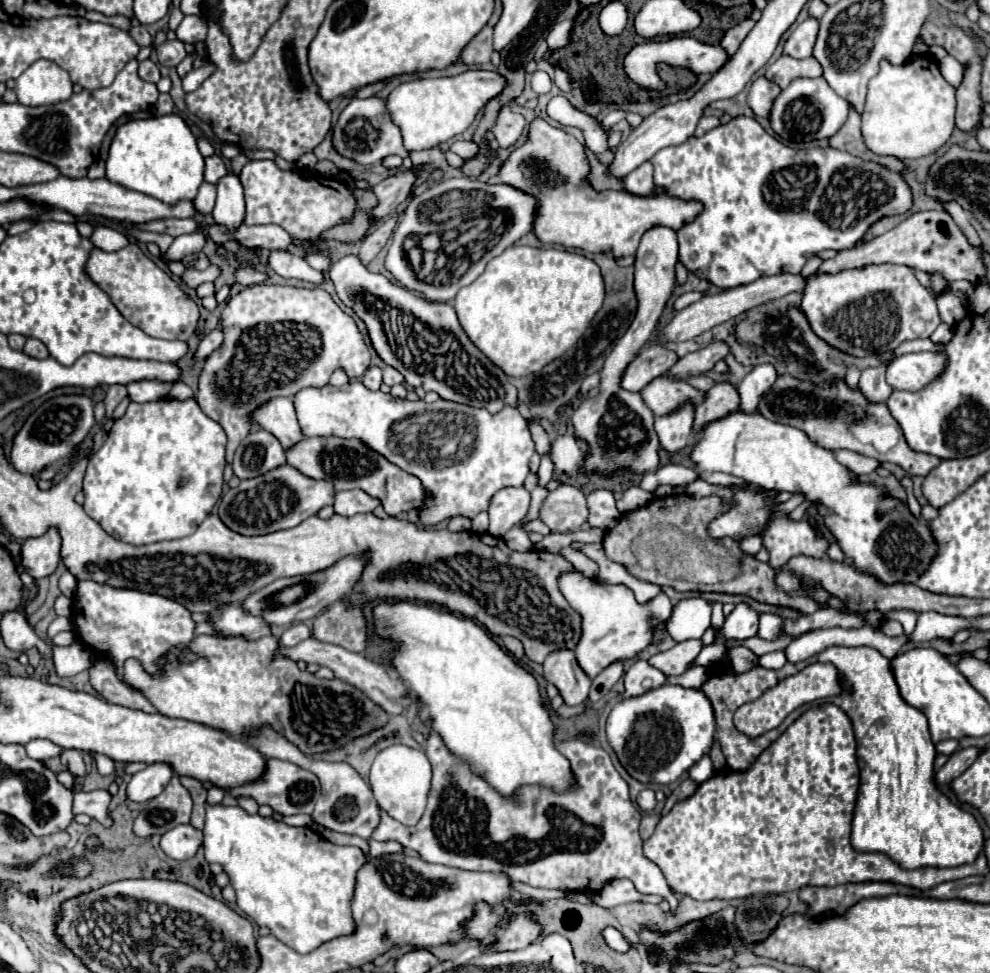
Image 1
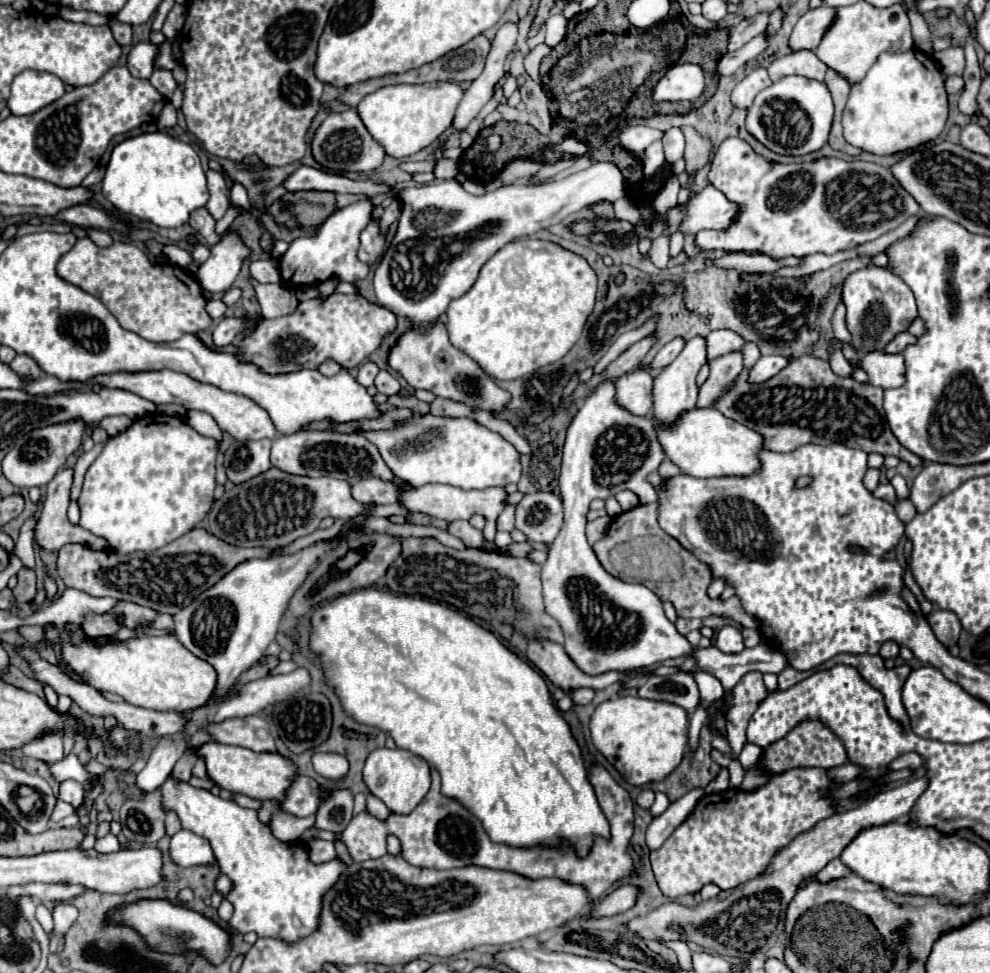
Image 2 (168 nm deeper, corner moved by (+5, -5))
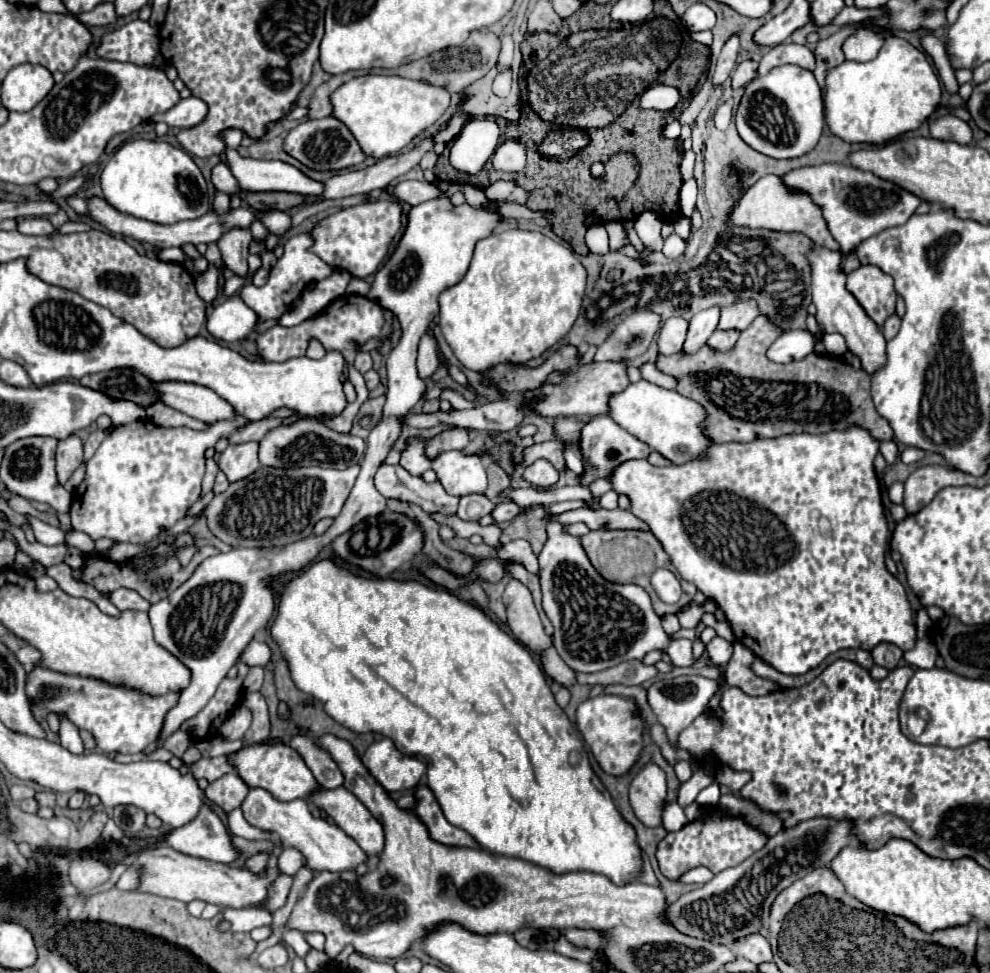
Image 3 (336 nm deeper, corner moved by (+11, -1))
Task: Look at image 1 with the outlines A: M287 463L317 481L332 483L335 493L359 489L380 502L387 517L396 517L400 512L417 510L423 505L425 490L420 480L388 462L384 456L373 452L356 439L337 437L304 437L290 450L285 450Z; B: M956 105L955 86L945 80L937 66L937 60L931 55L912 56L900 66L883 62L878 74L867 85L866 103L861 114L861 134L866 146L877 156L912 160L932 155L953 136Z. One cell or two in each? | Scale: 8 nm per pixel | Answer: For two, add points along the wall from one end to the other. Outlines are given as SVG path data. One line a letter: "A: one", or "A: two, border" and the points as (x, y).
A: one
B: one

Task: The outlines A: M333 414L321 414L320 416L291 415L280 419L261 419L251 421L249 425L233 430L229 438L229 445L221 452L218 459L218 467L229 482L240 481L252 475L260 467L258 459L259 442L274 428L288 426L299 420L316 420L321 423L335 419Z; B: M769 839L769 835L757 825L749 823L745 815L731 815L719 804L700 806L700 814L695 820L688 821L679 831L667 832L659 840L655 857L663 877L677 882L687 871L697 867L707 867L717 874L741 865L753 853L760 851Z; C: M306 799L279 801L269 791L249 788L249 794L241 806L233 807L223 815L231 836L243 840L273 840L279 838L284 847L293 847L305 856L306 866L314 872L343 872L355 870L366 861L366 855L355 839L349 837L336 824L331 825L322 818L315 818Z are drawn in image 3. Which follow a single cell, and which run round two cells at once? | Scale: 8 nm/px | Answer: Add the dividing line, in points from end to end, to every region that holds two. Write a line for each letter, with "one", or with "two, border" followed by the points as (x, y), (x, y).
A: two, border (258, 442), (252, 440), (229, 444)
B: one
C: two, border (239, 806), (242, 815), (251, 824), (271, 832), (276, 837)

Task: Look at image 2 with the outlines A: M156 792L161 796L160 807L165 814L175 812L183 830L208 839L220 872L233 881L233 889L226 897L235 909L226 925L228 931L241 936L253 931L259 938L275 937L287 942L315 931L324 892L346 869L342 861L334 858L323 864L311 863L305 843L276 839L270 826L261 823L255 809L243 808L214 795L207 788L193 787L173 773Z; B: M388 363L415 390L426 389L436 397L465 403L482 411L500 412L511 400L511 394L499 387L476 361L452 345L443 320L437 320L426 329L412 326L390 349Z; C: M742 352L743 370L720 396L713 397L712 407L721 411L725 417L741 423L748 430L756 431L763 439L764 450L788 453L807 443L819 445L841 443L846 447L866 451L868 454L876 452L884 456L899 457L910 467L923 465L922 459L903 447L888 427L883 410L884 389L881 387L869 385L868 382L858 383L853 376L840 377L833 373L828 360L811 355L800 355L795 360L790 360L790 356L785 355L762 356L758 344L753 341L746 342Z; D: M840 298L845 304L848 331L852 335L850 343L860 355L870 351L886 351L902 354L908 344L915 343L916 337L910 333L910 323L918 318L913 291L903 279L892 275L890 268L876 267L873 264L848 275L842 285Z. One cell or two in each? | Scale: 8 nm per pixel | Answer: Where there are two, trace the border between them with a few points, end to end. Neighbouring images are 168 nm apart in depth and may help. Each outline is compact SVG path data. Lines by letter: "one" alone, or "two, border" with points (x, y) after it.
A: one
B: one
C: two, border (761, 355), (749, 371), (749, 380), (756, 383), (773, 376), (787, 366), (790, 360)
D: two, border (908, 331), (902, 330), (899, 332), (884, 347), (885, 349)

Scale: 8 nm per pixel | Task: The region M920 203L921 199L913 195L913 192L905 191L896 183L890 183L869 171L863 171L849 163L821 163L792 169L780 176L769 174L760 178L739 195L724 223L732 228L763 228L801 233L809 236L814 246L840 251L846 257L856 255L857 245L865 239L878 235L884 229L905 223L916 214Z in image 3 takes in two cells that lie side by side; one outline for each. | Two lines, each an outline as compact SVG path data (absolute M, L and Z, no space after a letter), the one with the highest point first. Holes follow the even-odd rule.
M821 163L792 169L780 175L789 192L805 192L821 209L827 222L829 234L841 245L843 251L857 248L857 245L884 229L897 227L916 214L921 199L913 192L905 191L896 183L881 179L869 171L844 163Z
M769 174L745 189L733 203L732 211L728 213L728 218L725 218L724 223L732 228L763 228L770 231L801 233L809 236L814 246L840 251L845 257L856 255L856 248L847 252L843 251L841 245L829 234L821 209L813 203L809 195L805 192L789 192L778 175Z

